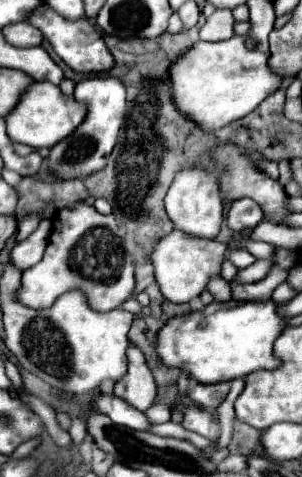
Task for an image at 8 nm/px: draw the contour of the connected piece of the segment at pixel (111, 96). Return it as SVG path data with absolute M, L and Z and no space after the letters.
M89 76L77 82L75 86L75 100L87 104L87 118L85 122L65 140L51 148L47 158L47 166L53 166L53 172L59 180L71 180L79 176L89 176L99 172L107 166L109 154L117 142L119 128L125 120L127 100L125 100L125 86L115 76Z

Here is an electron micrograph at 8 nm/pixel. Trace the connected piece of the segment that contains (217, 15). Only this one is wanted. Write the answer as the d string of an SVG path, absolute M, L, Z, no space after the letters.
M215 10L207 18L199 36L201 36L201 40L207 40L207 42L229 40L233 36L233 24L235 24L235 18L233 18L231 10Z

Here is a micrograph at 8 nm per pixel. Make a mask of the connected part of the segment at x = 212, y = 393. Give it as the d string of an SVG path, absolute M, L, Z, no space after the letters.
M221 382L221 384L193 384L191 392L187 392L187 396L205 406L205 408L217 408L225 396L229 392L229 382Z

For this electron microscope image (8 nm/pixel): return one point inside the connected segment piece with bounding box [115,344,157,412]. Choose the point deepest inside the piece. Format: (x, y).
(138, 388)

